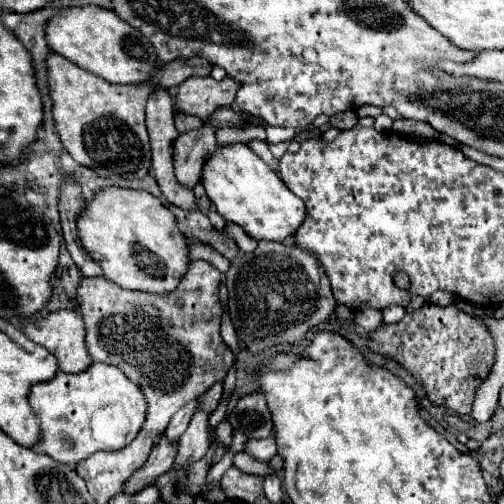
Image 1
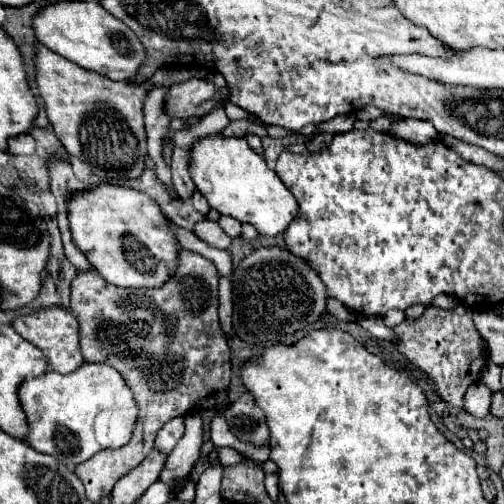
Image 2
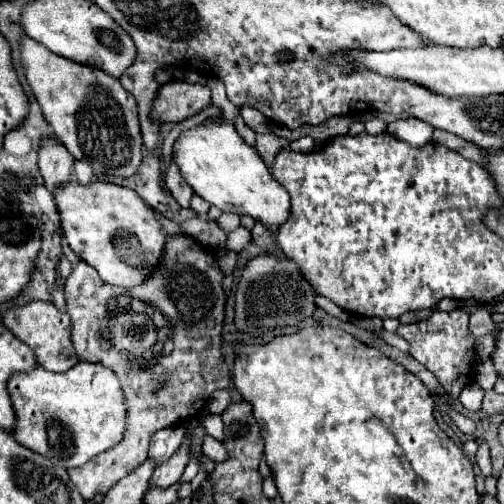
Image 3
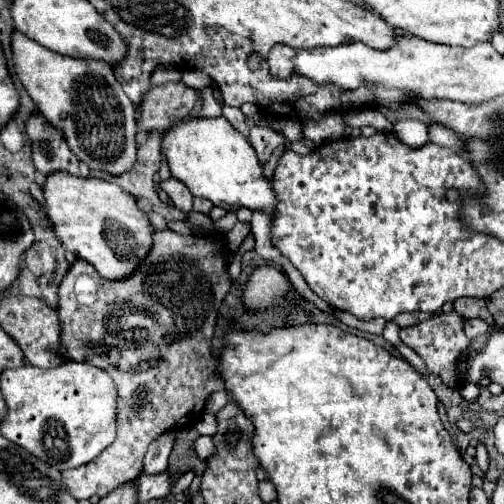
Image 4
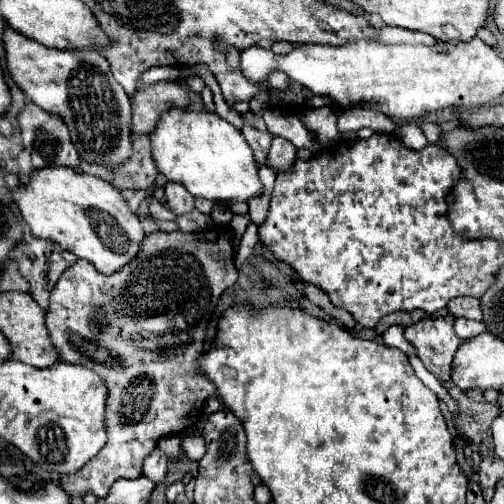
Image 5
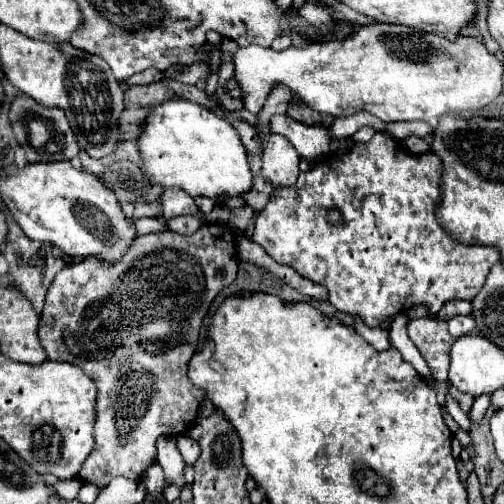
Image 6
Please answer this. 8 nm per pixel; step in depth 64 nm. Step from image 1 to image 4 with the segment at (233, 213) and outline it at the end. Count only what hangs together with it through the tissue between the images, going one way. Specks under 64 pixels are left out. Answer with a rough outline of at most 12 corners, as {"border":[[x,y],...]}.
{"border":[[184,118],[160,142],[172,178],[214,206],[276,196],[226,118]]}

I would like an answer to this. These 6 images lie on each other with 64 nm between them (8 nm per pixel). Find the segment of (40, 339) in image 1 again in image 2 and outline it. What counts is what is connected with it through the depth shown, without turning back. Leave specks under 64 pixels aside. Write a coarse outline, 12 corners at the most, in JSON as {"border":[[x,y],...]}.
{"border":[[60,306],[20,314],[12,328],[50,370],[84,362],[78,320]]}

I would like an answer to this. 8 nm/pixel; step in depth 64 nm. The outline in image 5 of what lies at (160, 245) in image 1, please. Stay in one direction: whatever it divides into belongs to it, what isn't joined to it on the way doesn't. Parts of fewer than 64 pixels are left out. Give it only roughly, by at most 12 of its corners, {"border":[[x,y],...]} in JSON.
{"border":[[74,168],[12,190],[32,236],[112,274],[146,236],[122,194]]}

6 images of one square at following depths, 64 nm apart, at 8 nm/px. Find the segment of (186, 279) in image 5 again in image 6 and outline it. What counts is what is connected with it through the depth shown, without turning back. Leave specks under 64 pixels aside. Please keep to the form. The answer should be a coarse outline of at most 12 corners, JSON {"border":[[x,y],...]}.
{"border":[[232,230],[138,236],[52,280],[48,360],[98,388],[100,488],[140,482],[204,392],[186,366]]}

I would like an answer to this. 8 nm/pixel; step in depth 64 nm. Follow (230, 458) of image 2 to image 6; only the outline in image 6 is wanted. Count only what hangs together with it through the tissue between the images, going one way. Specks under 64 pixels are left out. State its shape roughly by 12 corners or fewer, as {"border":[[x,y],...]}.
{"border":[[188,432],[178,434],[178,450],[186,464],[194,464],[200,446]]}

